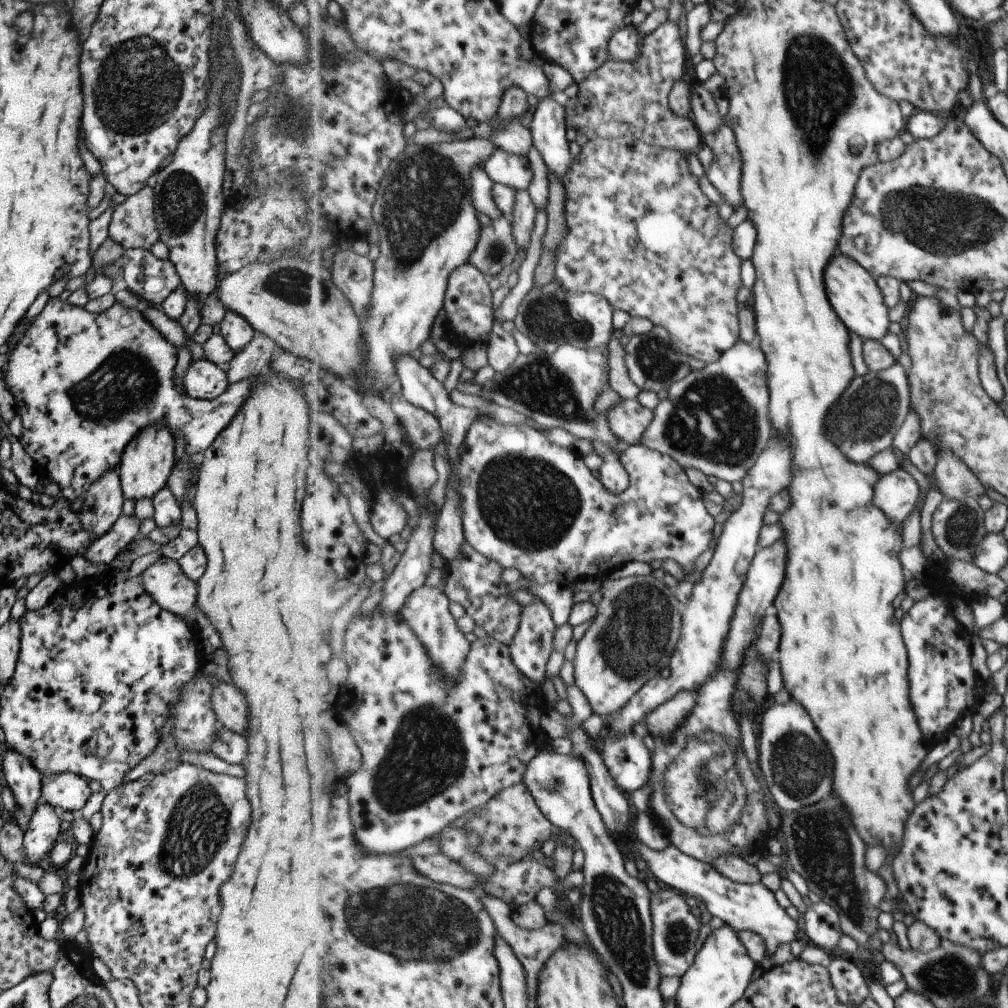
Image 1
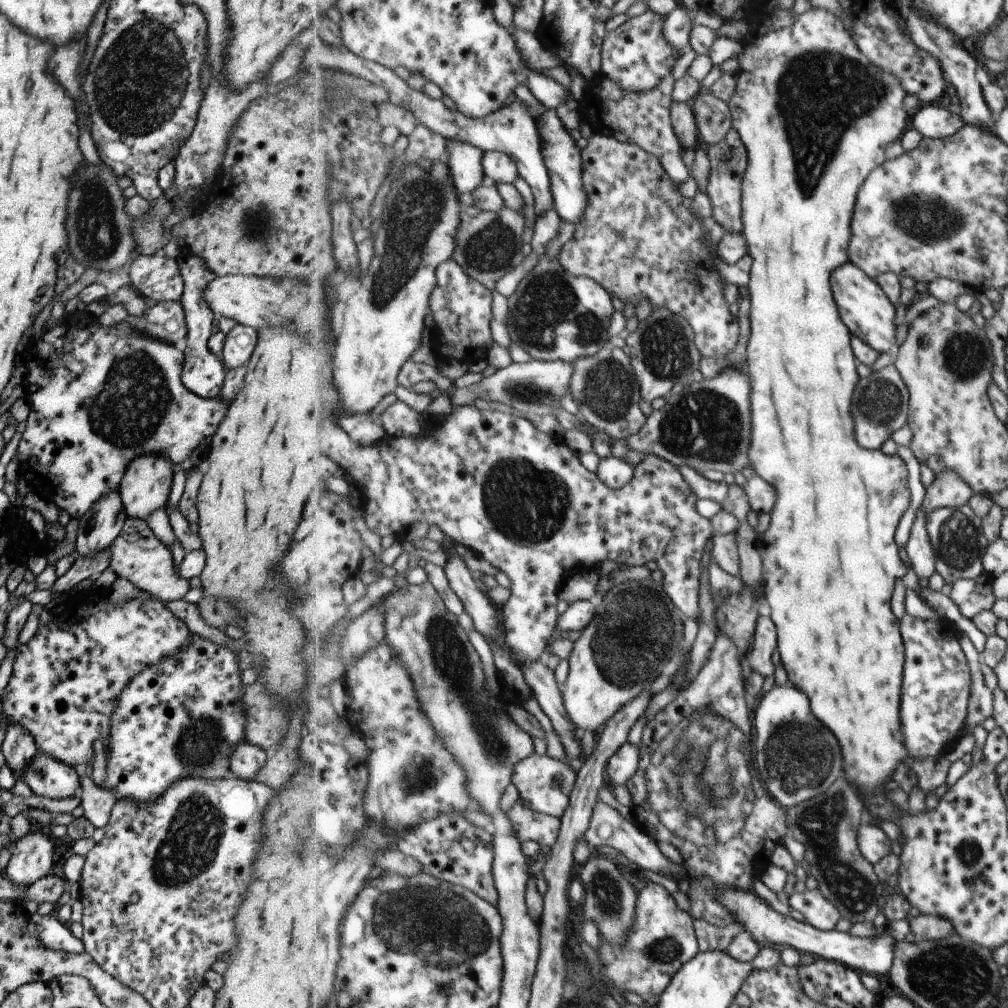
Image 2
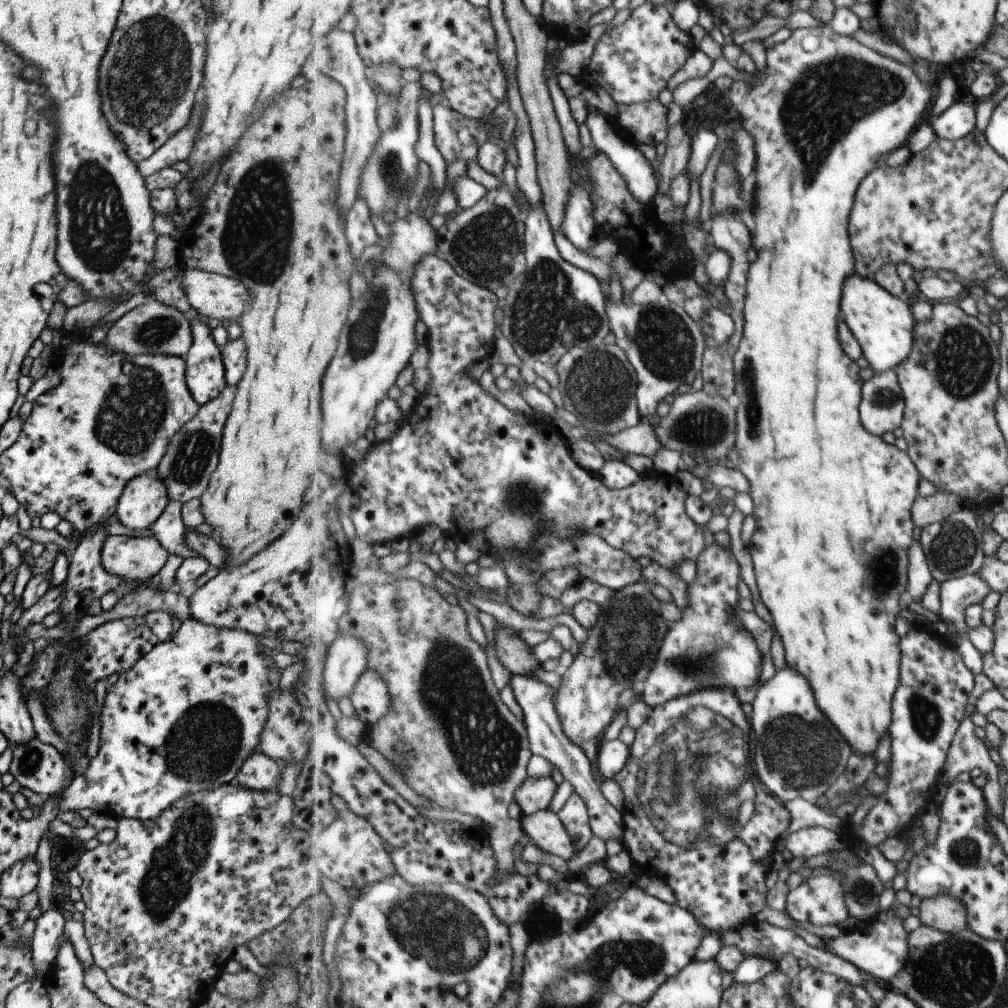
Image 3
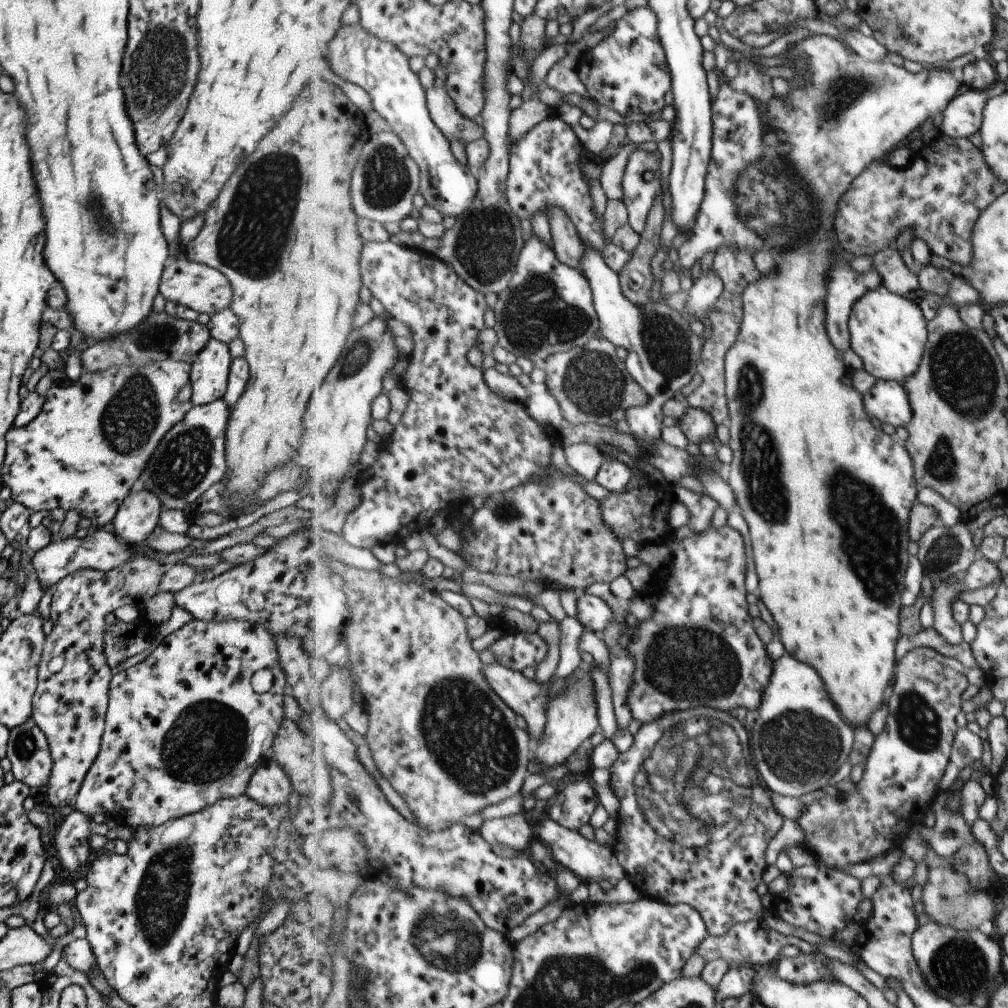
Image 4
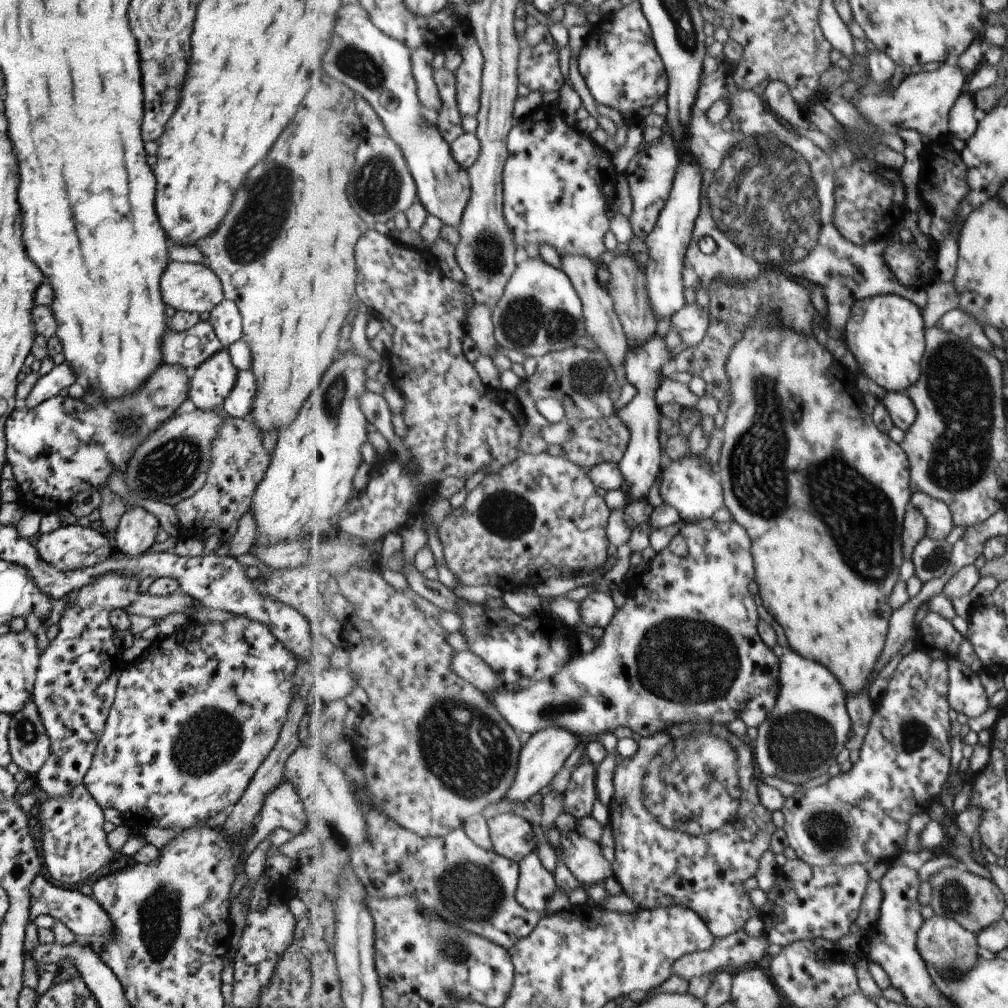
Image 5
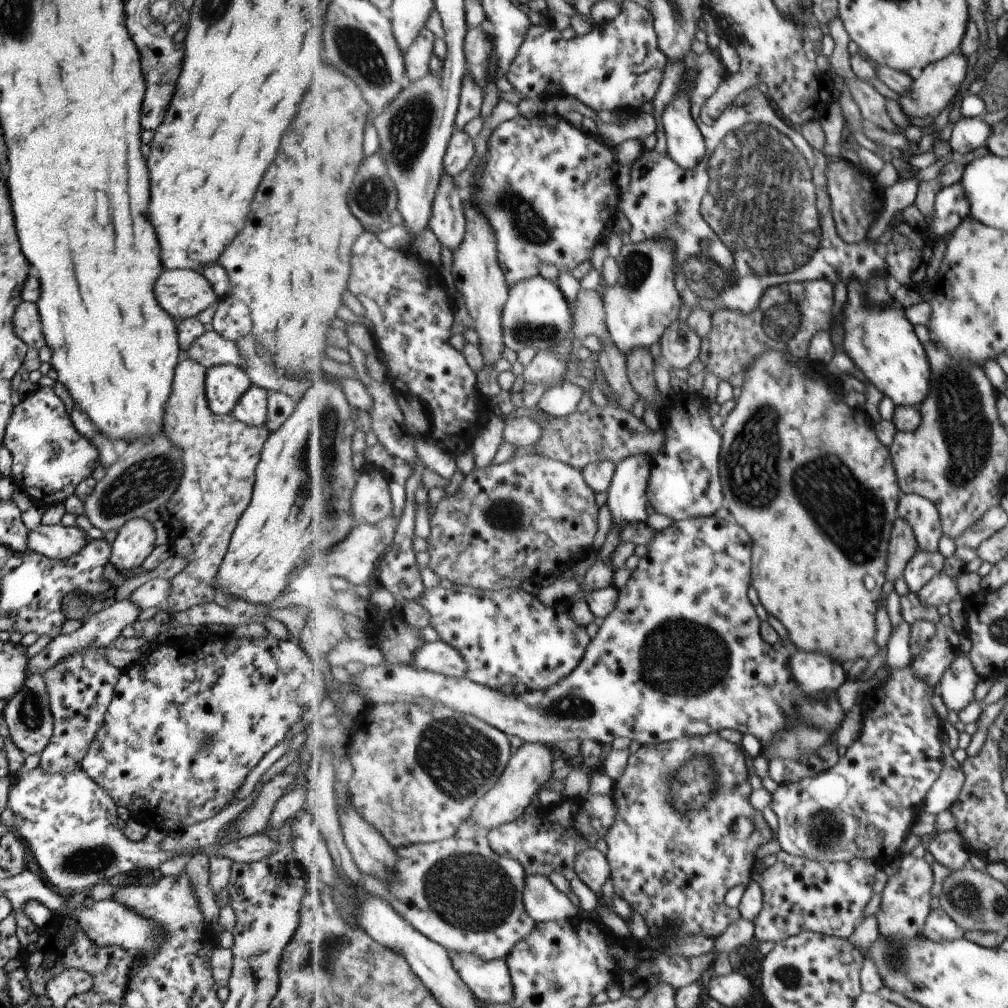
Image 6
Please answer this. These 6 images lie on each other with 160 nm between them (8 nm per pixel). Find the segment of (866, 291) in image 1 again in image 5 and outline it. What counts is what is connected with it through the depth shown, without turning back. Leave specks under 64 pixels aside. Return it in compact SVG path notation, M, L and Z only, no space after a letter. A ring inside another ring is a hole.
M894 294L859 299L847 323L845 348L853 354L860 372L870 376L889 391L907 392L922 378L922 360L926 356L926 322L921 307L912 300Z

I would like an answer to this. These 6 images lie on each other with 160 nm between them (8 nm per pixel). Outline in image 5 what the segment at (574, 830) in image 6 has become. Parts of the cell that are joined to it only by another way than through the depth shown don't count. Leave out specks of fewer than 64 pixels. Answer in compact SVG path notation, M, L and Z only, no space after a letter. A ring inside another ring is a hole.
M501 813L487 820L493 850L520 863L535 848L529 820L514 813Z

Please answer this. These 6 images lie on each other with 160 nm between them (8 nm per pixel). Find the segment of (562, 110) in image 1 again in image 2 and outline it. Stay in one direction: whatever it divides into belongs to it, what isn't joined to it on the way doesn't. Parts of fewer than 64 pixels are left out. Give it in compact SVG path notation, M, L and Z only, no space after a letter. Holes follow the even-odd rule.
M546 109L537 120L540 132L542 153L551 177L551 190L554 194L553 208L562 220L577 224L588 205L588 192L582 183L582 150L575 144L571 132L565 130L556 109Z

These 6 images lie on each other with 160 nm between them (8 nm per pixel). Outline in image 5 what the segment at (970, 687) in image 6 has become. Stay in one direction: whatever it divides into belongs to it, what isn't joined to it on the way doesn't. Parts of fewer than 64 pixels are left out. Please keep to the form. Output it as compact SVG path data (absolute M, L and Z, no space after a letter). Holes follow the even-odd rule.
M956 656L950 657L950 691L948 699L957 712L967 717L981 716L988 708L988 697L980 686L977 673Z

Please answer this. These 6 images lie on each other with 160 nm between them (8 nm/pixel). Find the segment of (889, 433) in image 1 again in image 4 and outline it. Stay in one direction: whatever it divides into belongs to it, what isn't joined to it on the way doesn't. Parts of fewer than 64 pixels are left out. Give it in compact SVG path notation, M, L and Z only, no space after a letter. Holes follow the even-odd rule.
M878 379L863 395L864 408L870 418L893 427L904 427L914 415L908 392L902 383Z

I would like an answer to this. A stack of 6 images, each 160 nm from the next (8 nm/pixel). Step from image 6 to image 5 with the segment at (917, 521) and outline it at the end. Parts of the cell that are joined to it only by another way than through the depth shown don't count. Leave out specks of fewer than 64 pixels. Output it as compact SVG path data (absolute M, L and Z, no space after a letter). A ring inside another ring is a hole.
M917 491L913 494L911 503L921 510L928 522L927 535L934 539L945 539L955 528L954 513L950 506L942 500L929 496L926 492Z

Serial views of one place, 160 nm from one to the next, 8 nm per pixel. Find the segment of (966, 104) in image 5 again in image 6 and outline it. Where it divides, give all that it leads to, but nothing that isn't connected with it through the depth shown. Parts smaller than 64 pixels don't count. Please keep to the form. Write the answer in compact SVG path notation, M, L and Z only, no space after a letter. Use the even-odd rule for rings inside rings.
M981 116L963 117L954 124L952 130L949 140L952 151L969 159L971 152L975 152L979 146L985 146L990 132L990 126L981 120Z

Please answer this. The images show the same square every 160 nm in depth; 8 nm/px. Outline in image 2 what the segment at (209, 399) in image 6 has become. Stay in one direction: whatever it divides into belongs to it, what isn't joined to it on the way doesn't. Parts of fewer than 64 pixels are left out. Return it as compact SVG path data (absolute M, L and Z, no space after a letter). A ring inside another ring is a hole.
M189 249L181 251L175 260L182 280L182 293L178 301L181 303L186 324L186 345L180 379L186 390L198 397L204 399L220 397L226 369L222 361L207 348L207 339L211 336L211 324L214 323L215 314L208 308L203 298L204 287L216 276L204 265L203 259L191 254Z

